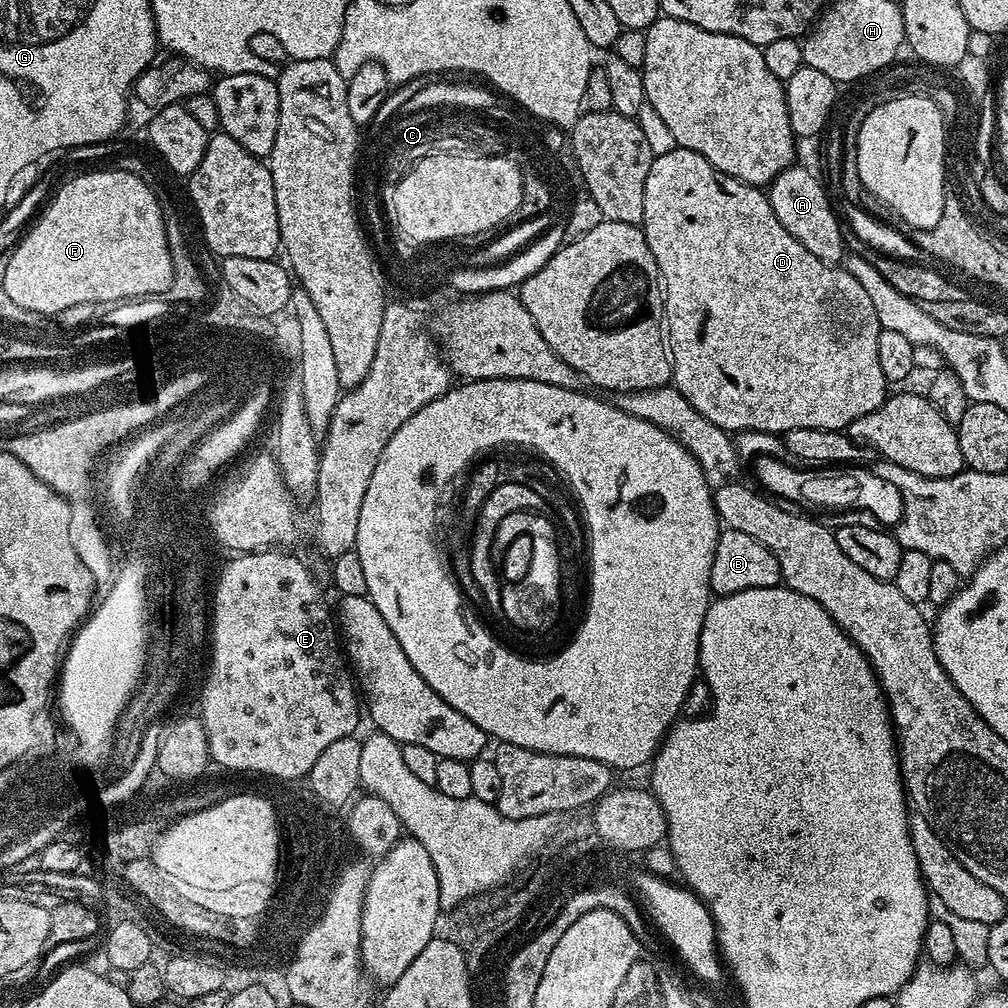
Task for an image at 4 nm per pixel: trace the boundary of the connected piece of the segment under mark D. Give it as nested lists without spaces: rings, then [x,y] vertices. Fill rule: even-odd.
[[[679,146],[671,148],[666,154],[653,159],[650,166],[650,174],[646,174],[646,198],[644,199],[644,222],[642,227],[646,242],[650,246],[650,254],[654,254],[654,262],[660,271],[660,282],[664,290],[666,343],[672,358],[671,383],[688,399],[690,406],[694,406],[694,410],[698,410],[698,414],[702,414],[702,418],[710,418],[710,422],[714,422],[714,426],[718,426],[722,431],[729,434],[737,434],[744,431],[764,431],[783,434],[795,428],[813,428],[814,430],[834,430],[838,432],[847,430],[850,422],[862,418],[862,414],[870,414],[870,410],[878,410],[884,405],[886,393],[889,391],[890,385],[884,379],[882,366],[878,366],[878,334],[881,327],[878,322],[878,314],[874,314],[874,302],[870,302],[862,282],[858,282],[858,278],[854,278],[854,274],[850,274],[847,267],[827,264],[822,262],[822,258],[814,258],[814,254],[810,254],[810,250],[806,250],[806,246],[802,246],[802,242],[798,242],[798,238],[794,238],[794,234],[790,234],[790,230],[786,230],[786,226],[782,226],[782,222],[778,222],[767,195],[757,185],[744,184],[740,180],[735,180],[733,176],[727,176],[710,162],[706,162],[706,158],[702,158],[702,154],[698,154],[694,150]]]

